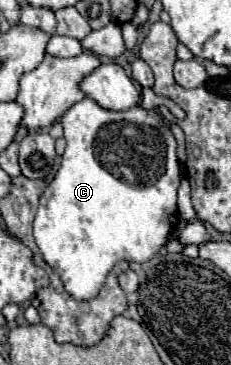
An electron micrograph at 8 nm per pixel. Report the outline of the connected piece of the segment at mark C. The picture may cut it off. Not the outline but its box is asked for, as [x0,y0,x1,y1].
[33,99,181,301]

